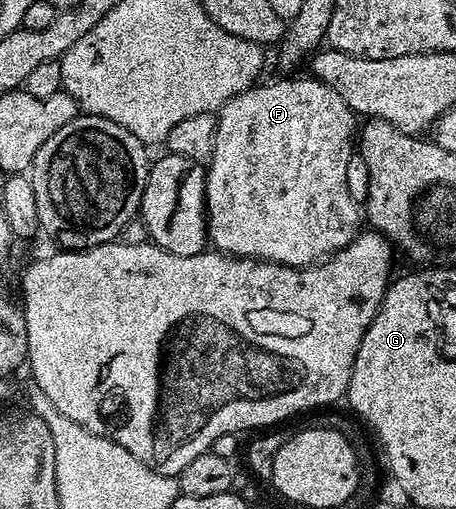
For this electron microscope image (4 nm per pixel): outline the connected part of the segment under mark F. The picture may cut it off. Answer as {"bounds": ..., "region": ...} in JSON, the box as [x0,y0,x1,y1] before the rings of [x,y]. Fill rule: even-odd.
{"bounds":[206,76,360,268],"region":[[[296,76],[282,77],[284,78],[280,79],[279,82],[270,82],[267,86],[262,86],[263,84],[251,86],[249,90],[240,92],[236,97],[228,99],[228,101],[222,105],[222,109],[217,111],[216,125],[214,127],[214,147],[212,148],[208,159],[208,165],[206,166],[206,233],[208,235],[209,245],[213,247],[215,251],[239,258],[258,258],[261,262],[276,262],[280,266],[305,268],[311,264],[317,263],[319,260],[325,259],[327,256],[337,255],[338,251],[344,249],[344,247],[359,233],[358,214],[360,218],[360,206],[359,203],[358,206],[354,203],[354,198],[350,195],[350,157],[355,157],[356,154],[356,122],[354,126],[356,115],[348,104],[344,104],[344,100],[337,92],[332,88],[328,88],[318,78],[313,76],[305,76],[306,78],[292,78]]]}

